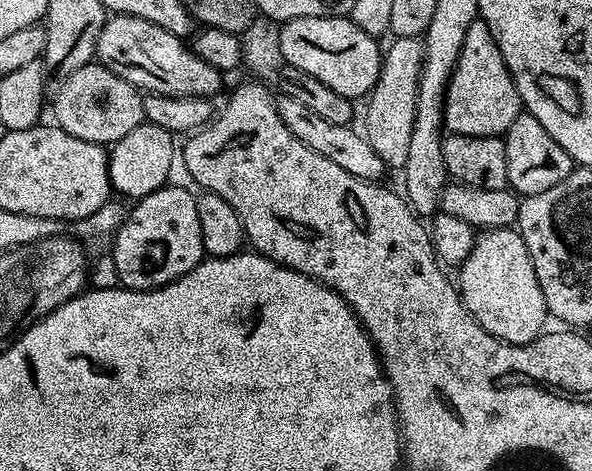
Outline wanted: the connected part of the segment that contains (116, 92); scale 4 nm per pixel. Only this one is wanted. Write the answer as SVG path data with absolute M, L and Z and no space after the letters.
M98 61L87 63L81 69L62 76L59 92L55 95L55 119L54 122L67 135L83 139L87 143L98 143L100 145L114 145L125 137L125 133L133 133L137 125L141 125L143 118L143 95L138 87L129 81L117 77L108 67L104 67Z

